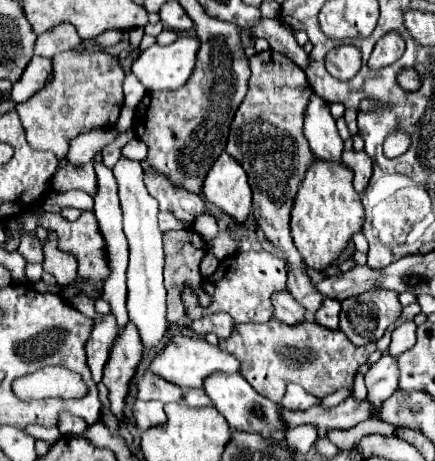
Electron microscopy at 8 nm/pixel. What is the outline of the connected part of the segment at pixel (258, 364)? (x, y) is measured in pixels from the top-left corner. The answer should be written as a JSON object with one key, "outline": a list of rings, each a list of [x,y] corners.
{"outline":[[[272,318],[266,324],[236,324],[227,339],[219,340],[219,347],[236,356],[240,362],[240,374],[248,384],[268,400],[280,404],[286,384],[296,382],[310,394],[324,398],[342,386],[352,384],[352,376],[360,364],[376,350],[387,351],[392,332],[386,332],[376,344],[354,346],[340,330],[328,330],[314,320],[304,320],[302,324],[288,326]]]}

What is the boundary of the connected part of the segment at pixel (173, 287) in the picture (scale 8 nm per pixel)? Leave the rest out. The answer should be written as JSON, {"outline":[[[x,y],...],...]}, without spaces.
{"outline":[[[190,228],[184,230],[172,230],[172,232],[164,232],[164,254],[166,254],[166,266],[164,266],[164,286],[168,290],[168,312],[166,312],[166,320],[170,324],[176,324],[180,318],[184,318],[184,306],[180,300],[180,290],[184,282],[190,282],[196,286],[196,294],[198,298],[204,294],[200,290],[200,262],[204,258],[204,254],[208,252],[208,244],[202,240],[200,234],[196,234]]]}

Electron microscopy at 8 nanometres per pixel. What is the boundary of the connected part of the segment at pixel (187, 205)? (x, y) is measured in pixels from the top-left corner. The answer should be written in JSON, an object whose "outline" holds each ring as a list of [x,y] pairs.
{"outline":[[[152,170],[144,174],[144,182],[146,182],[148,192],[158,200],[160,210],[172,212],[176,220],[180,220],[182,224],[190,228],[194,226],[200,214],[210,214],[206,208],[206,200],[202,196],[184,192],[182,188],[172,188],[172,184],[164,180],[164,176],[156,176]]]}

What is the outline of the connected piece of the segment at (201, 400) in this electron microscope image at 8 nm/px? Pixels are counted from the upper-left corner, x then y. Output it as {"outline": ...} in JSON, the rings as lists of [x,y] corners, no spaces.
{"outline":[[[190,388],[188,392],[184,392],[184,398],[182,398],[188,406],[206,406],[210,404],[208,396],[204,394],[204,390],[196,390],[196,388]]]}

